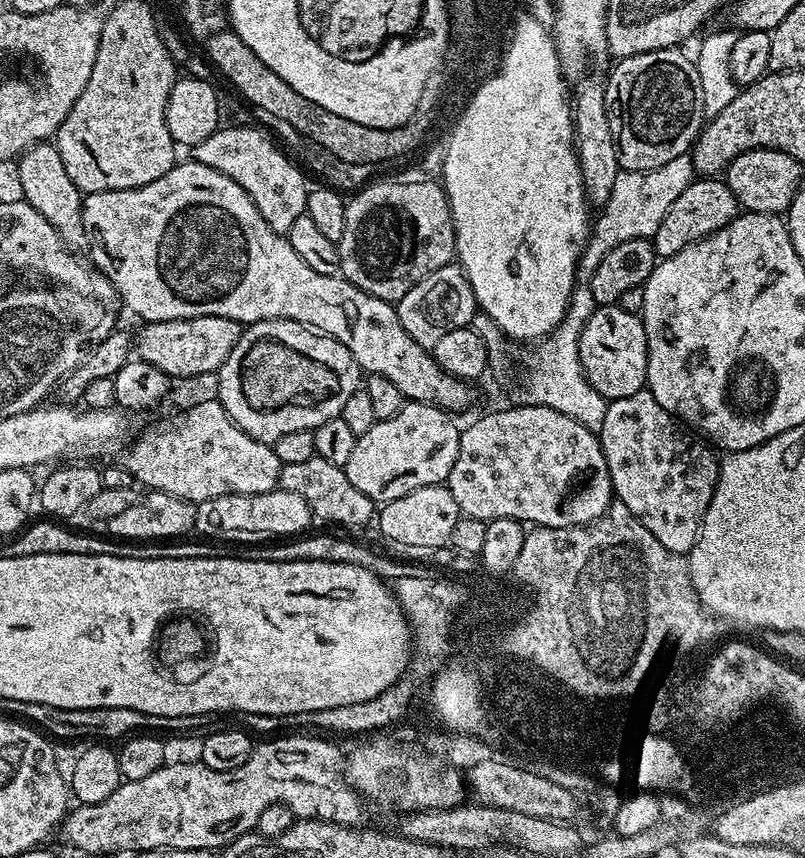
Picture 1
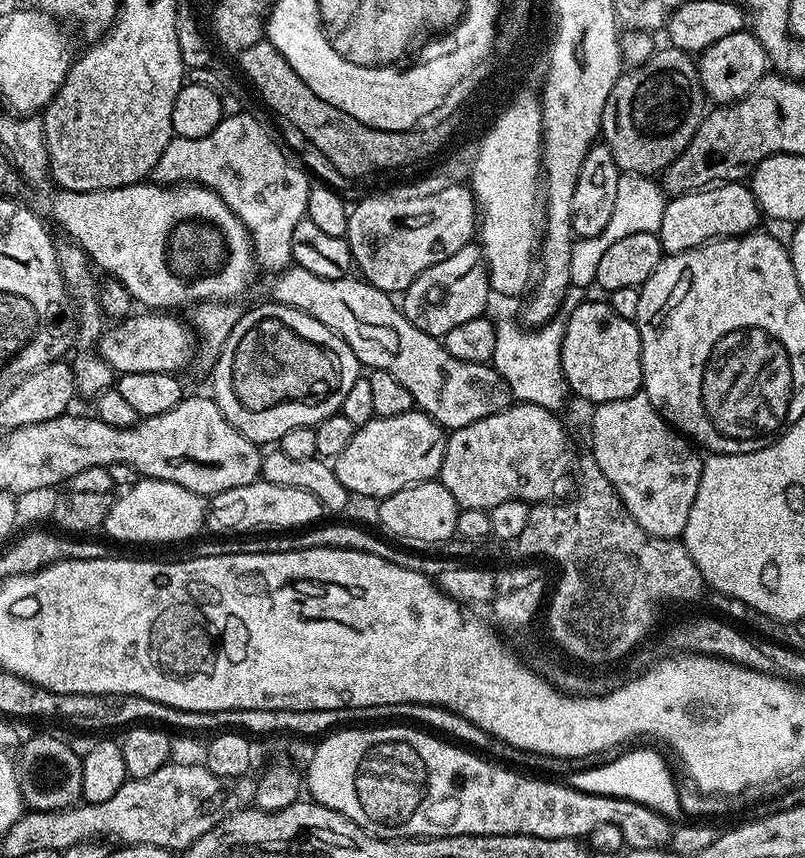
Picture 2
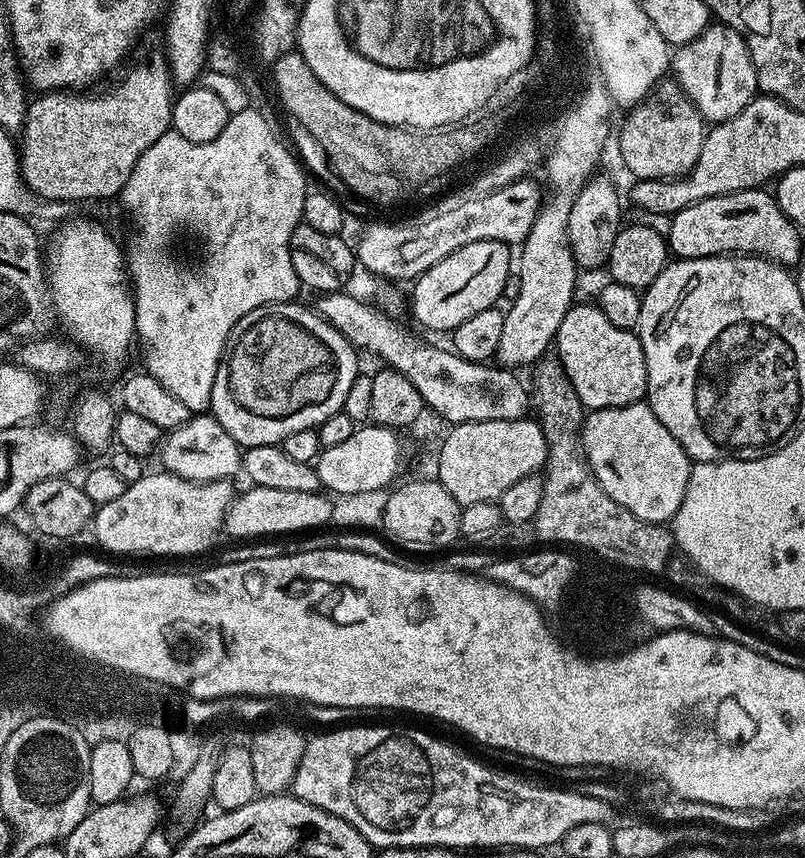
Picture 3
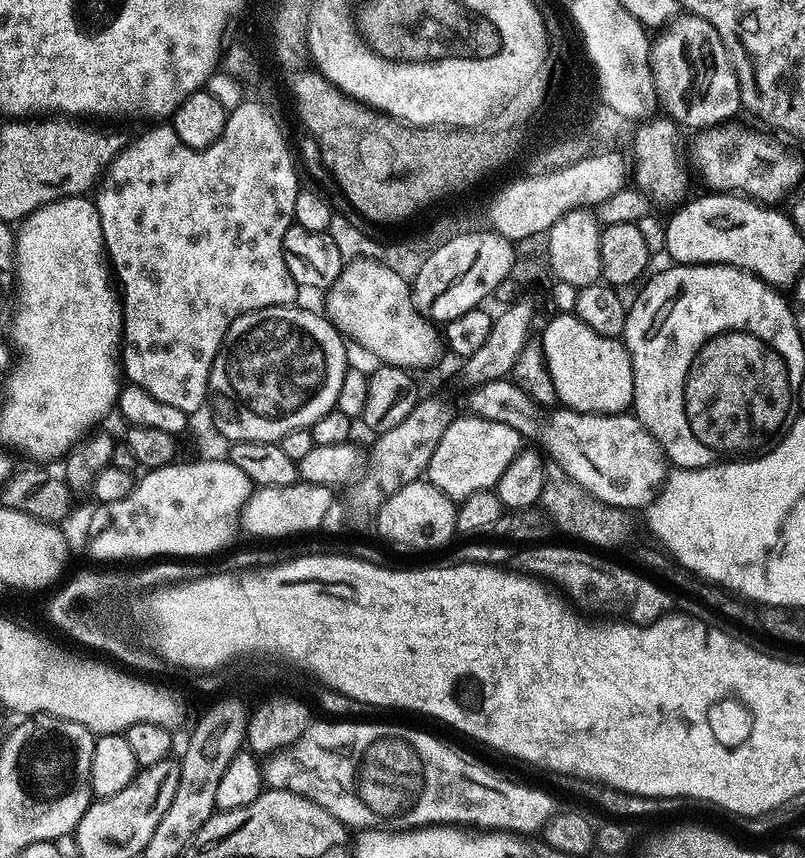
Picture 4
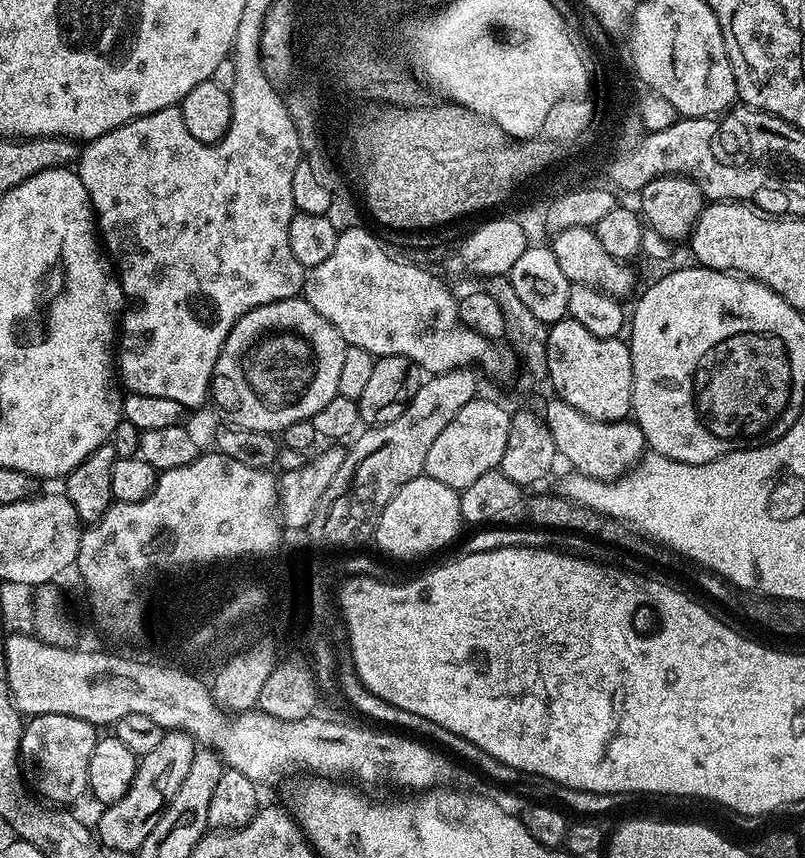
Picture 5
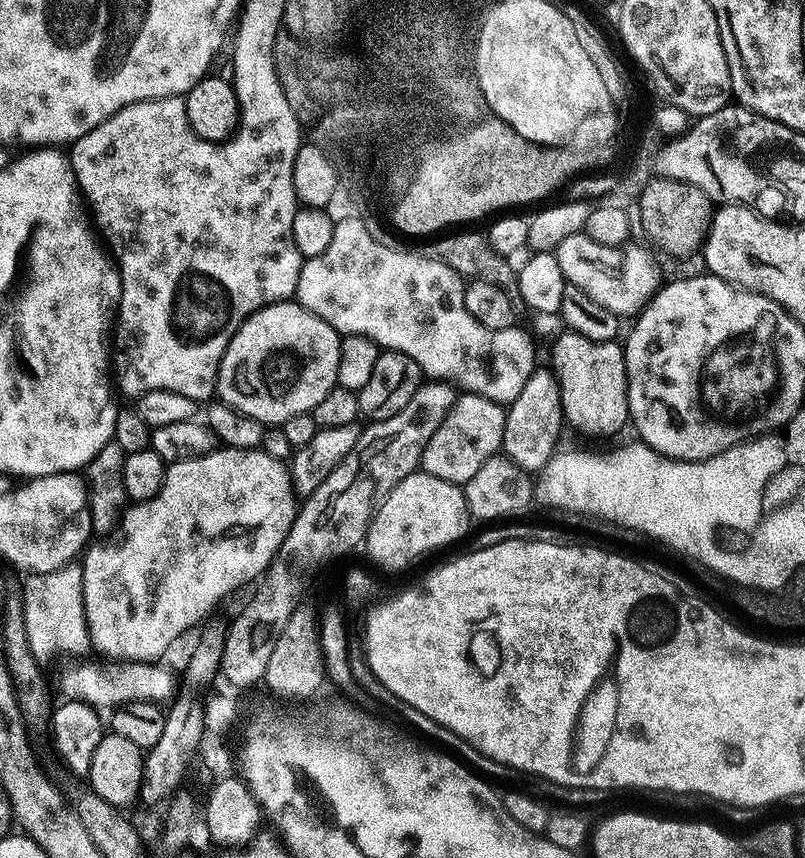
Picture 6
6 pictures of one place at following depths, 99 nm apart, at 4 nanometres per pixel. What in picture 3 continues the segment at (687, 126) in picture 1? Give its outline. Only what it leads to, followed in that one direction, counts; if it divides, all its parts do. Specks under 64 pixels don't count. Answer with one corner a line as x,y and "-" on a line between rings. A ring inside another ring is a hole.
675,82
655,85
656,93
633,107
620,128
620,156
636,180
672,178
684,163
695,162
702,150
706,121

